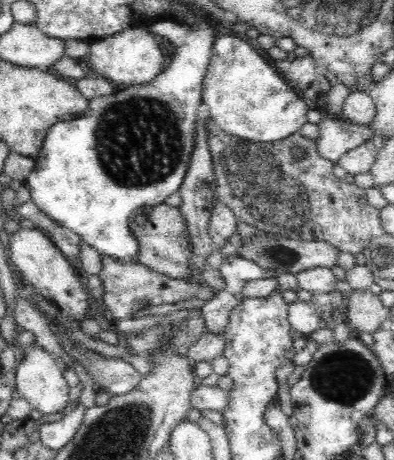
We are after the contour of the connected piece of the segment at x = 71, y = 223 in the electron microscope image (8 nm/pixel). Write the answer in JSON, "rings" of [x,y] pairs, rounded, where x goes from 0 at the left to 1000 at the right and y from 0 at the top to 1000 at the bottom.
{"rings":[[[406,43],[393,46],[386,54],[373,57],[373,61],[388,74],[426,80],[447,98],[447,115],[437,124],[437,141],[426,141],[421,150],[396,163],[391,176],[376,176],[360,180],[360,185],[325,185],[299,191],[284,207],[231,215],[226,217],[223,237],[208,250],[180,261],[150,263],[127,274],[127,280],[117,285],[117,298],[112,298],[99,341],[89,348],[86,370],[76,376],[66,396],[69,407],[76,411],[79,435],[119,472],[127,472],[127,478],[198,509],[211,526],[244,541],[259,557],[279,557],[310,572],[350,570],[353,533],[345,515],[330,507],[330,467],[355,450],[393,450],[401,443],[419,441],[426,428],[454,413],[464,389],[472,387],[485,335],[495,324],[495,265],[508,257],[508,241],[518,237],[515,176],[533,137],[543,93],[543,59],[523,52],[482,54],[482,59],[462,52],[457,63],[467,63],[467,67],[452,67],[452,50],[442,50],[442,43]]]}

